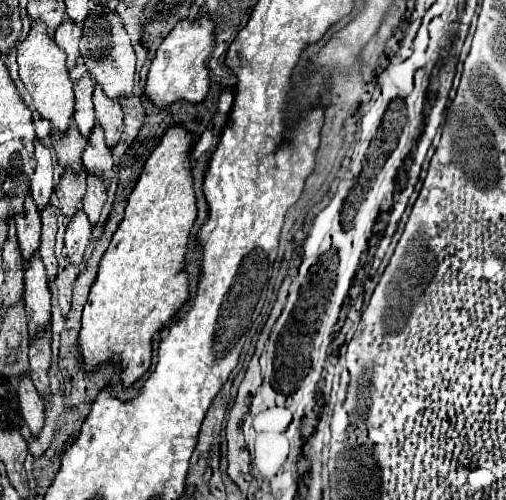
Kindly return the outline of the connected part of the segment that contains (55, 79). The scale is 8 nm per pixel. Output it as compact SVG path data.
M42 21L32 23L32 29L18 45L18 67L20 67L20 81L24 83L26 91L32 95L32 103L42 119L50 121L60 133L64 133L74 117L74 93L72 81L68 79L68 69L62 51L54 43L54 37L46 33Z

